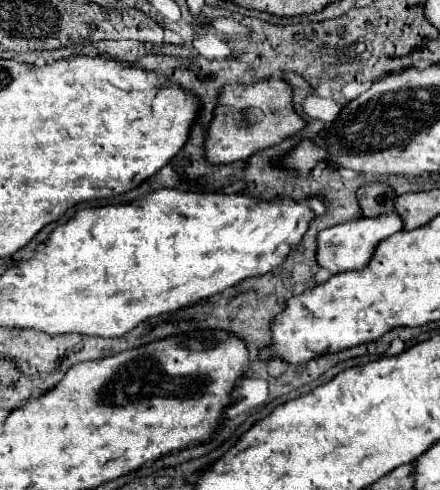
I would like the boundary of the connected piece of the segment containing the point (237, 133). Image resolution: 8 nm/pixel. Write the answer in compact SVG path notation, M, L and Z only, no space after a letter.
M263 79L251 85L223 85L217 95L215 117L205 135L205 159L213 165L243 161L249 155L277 145L285 137L305 127L305 121L293 111L291 87L283 79Z

